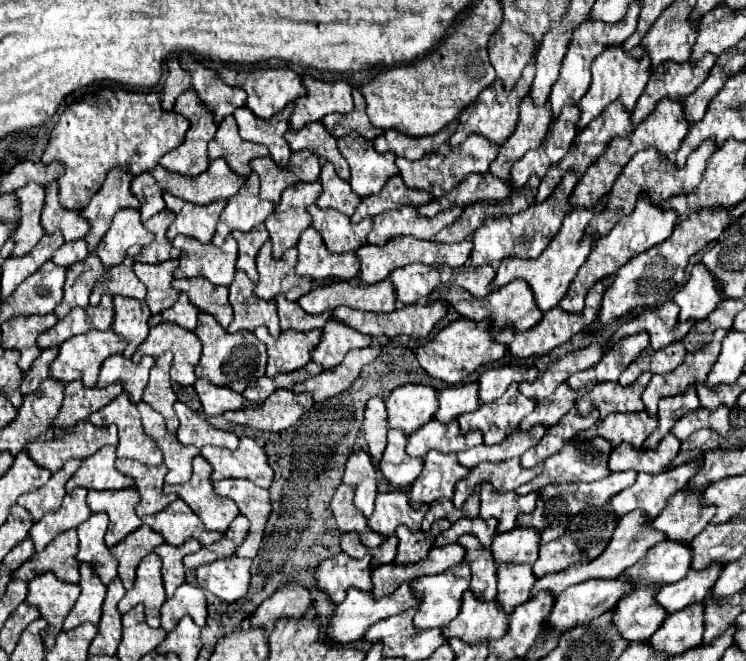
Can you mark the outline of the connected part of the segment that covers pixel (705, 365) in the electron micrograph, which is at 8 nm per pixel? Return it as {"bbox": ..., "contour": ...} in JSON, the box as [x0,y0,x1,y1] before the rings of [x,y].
{"bbox":[642,329,726,415],"contour":[[[722,329],[714,331],[712,341],[706,347],[702,347],[700,351],[688,353],[684,363],[680,363],[678,369],[674,369],[668,375],[654,375],[642,393],[644,411],[648,415],[656,415],[660,399],[682,395],[694,383],[706,383],[708,373],[720,355],[720,343],[724,337],[726,337],[726,331]]]}

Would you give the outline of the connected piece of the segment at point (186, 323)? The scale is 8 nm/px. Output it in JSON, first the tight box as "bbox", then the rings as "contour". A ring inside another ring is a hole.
{"bbox":[160,293,200,331],"contour":[[[180,293],[178,301],[170,309],[164,309],[160,315],[162,315],[162,321],[170,321],[170,323],[176,323],[180,327],[186,327],[186,329],[194,331],[198,313],[200,311],[188,301],[188,297],[184,293]]]}

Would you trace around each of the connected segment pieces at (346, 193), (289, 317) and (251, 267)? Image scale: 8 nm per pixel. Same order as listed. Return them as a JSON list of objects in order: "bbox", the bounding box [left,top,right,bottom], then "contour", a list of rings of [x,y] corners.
[{"bbox":[316,163,360,215],"contour":[[[332,163],[322,165],[320,173],[320,185],[322,185],[322,195],[316,199],[318,207],[324,209],[336,209],[344,215],[352,215],[360,203],[360,197],[356,197],[350,189],[350,183],[340,179],[332,167]]]},{"bbox":[276,295,330,331],"contour":[[[276,295],[276,305],[278,305],[278,315],[280,315],[280,327],[284,329],[294,329],[294,331],[312,331],[312,329],[322,329],[324,323],[328,321],[330,313],[320,313],[320,315],[308,315],[306,311],[300,309],[298,303],[286,301],[284,295]]]},{"bbox":[232,225,268,281],"contour":[[[264,225],[260,227],[254,227],[252,231],[248,233],[242,233],[242,231],[234,231],[232,233],[234,239],[238,241],[238,259],[236,259],[236,269],[240,271],[246,271],[248,277],[252,281],[258,281],[258,271],[256,271],[256,255],[262,247],[262,243],[268,241],[268,231]]]}]

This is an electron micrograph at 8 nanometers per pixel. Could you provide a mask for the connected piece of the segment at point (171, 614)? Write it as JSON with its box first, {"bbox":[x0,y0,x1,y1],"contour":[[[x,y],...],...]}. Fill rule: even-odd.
{"bbox":[162,583,206,631],"contour":[[[182,583],[176,589],[174,597],[164,601],[164,605],[162,605],[162,629],[172,631],[184,615],[190,615],[200,627],[204,627],[206,597],[204,597],[204,591],[200,587]]]}

